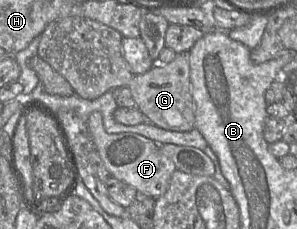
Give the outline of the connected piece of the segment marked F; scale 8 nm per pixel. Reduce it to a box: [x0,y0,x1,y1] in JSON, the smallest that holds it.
[87,111,176,199]

